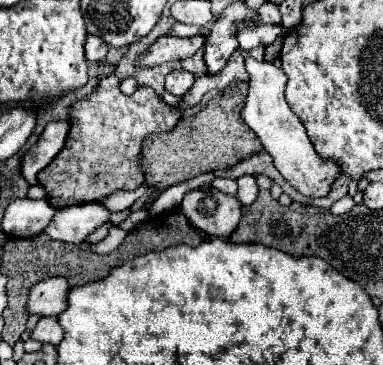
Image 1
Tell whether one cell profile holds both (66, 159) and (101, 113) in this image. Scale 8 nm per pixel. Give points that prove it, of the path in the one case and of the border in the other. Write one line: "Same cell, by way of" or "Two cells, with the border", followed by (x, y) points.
Same cell, by way of (89, 144)

